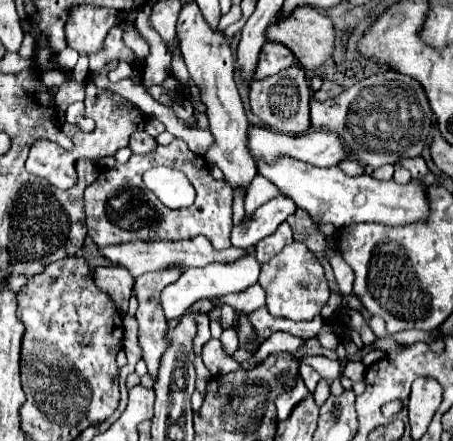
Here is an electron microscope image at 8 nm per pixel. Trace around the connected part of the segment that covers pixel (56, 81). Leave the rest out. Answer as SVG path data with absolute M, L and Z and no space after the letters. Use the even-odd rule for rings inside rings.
M57 70L43 71L41 80L47 87L59 87L67 80L67 76Z

